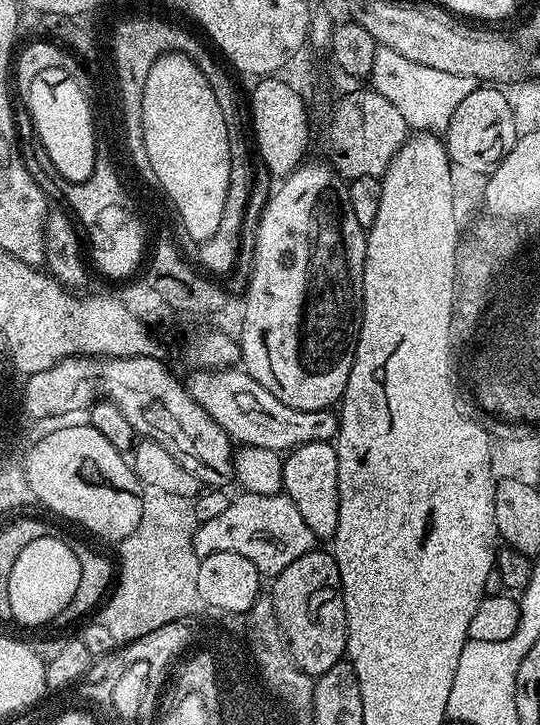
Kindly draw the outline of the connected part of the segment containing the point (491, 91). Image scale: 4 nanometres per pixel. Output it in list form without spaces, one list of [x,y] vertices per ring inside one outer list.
[[[477,86],[473,92],[466,94],[466,99],[458,102],[458,110],[454,110],[454,118],[450,118],[450,126],[442,139],[448,150],[448,159],[459,171],[461,168],[464,172],[491,174],[506,154],[510,154],[518,139],[503,87]]]

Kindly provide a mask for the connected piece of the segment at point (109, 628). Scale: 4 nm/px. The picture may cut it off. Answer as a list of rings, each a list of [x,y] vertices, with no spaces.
[[[157,491],[155,494],[145,495],[143,502],[142,518],[136,529],[125,538],[128,544],[125,544],[122,540],[118,544],[118,552],[120,553],[118,570],[124,574],[124,584],[115,581],[114,586],[120,592],[117,592],[113,587],[110,595],[103,601],[102,607],[94,616],[94,620],[99,625],[103,625],[106,634],[113,636],[114,639],[111,640],[111,643],[117,647],[133,644],[138,638],[158,630],[158,626],[175,624],[185,618],[196,616],[194,612],[197,605],[195,573],[196,563],[201,559],[197,557],[192,545],[198,523],[193,501],[186,496],[175,496],[174,494]]]

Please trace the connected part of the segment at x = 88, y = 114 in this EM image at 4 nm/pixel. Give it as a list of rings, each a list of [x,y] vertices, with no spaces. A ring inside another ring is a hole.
[[[60,68],[43,70],[31,83],[26,99],[39,147],[47,163],[52,168],[56,167],[55,175],[70,184],[90,178],[90,174],[96,170],[97,152],[92,124],[93,105],[80,96],[79,88],[76,88],[69,74]]]

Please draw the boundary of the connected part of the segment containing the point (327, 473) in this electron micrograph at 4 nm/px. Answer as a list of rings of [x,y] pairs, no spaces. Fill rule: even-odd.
[[[310,442],[297,448],[284,456],[283,495],[289,496],[298,506],[306,526],[316,535],[317,541],[328,542],[336,535],[338,530],[338,454],[335,447],[329,442]]]

